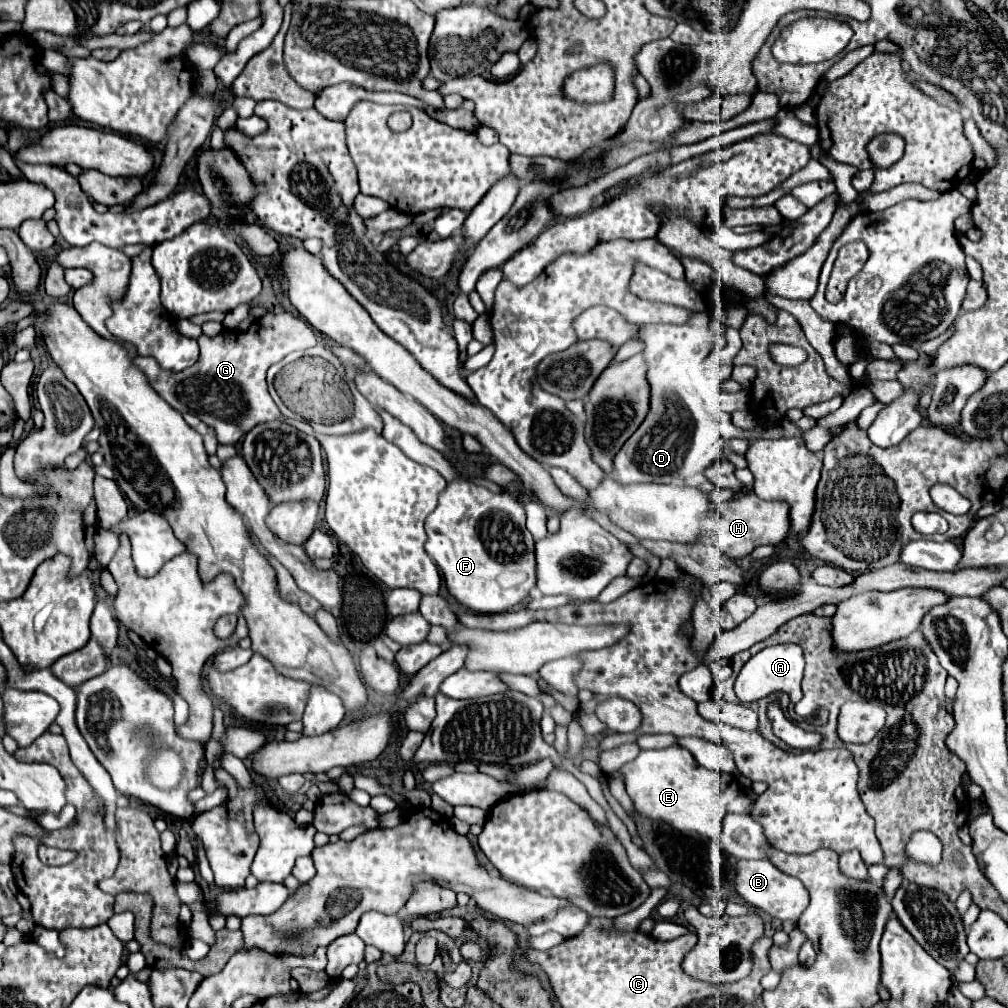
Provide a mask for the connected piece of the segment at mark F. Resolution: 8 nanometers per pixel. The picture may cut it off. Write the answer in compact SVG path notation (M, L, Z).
M461 473L439 493L435 511L425 519L425 551L441 569L449 593L475 613L503 613L521 603L535 585L535 541L525 527L523 503L511 493L493 493Z

